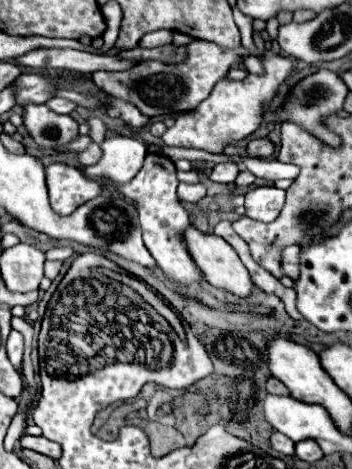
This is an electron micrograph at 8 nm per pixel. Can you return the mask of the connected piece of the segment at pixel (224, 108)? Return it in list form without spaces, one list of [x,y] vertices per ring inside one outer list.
[[[265,50],[265,56],[257,56],[265,68],[263,76],[247,74],[243,80],[229,80],[223,76],[207,100],[189,114],[181,114],[171,126],[165,130],[161,140],[167,146],[181,146],[181,148],[201,148],[213,154],[221,154],[227,144],[233,140],[241,140],[257,130],[261,116],[265,112],[263,104],[273,98],[277,86],[285,80],[285,76],[293,70],[293,60],[289,56],[277,56],[273,50]]]

